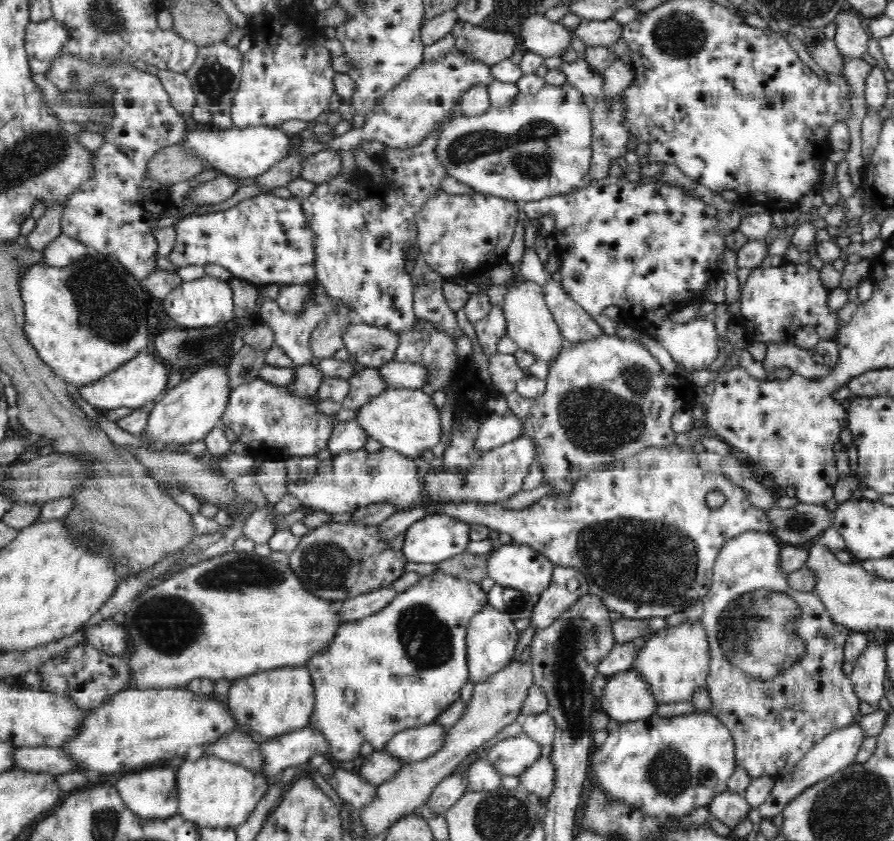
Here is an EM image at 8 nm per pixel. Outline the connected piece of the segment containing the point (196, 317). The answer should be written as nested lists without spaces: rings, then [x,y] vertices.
[[[212,276],[182,281],[181,285],[163,299],[163,309],[166,315],[176,321],[178,326],[190,326],[190,328],[204,328],[215,326],[218,323],[230,323],[236,317],[233,303],[233,290],[227,281],[218,280]]]

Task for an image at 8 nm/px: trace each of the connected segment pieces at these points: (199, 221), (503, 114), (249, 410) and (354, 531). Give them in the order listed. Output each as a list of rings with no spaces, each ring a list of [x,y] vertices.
[[[263,192],[257,196],[246,198],[240,201],[232,208],[227,210],[222,210],[218,212],[206,213],[202,216],[185,216],[182,220],[178,221],[176,226],[177,240],[174,248],[166,256],[165,260],[172,262],[173,266],[179,268],[181,266],[190,266],[190,264],[198,265],[209,265],[209,264],[219,264],[224,268],[227,268],[234,278],[243,279],[248,282],[256,282],[257,284],[310,284],[316,279],[316,233],[313,232],[312,224],[309,223],[308,216],[305,215],[305,212],[302,210],[301,198],[291,197],[289,199],[272,195],[270,192]]]
[[[568,82],[561,85],[547,83],[534,94],[519,92],[514,102],[504,108],[491,106],[484,114],[462,116],[447,123],[438,134],[435,154],[446,176],[454,176],[480,193],[530,202],[574,192],[594,181],[590,175],[591,144],[591,113],[583,102],[582,93]]]
[[[257,379],[232,390],[220,422],[234,432],[238,441],[246,444],[247,456],[264,462],[282,461],[284,456],[316,456],[329,447],[330,435],[339,420],[334,414],[318,414],[314,400],[294,397],[286,386]]]
[[[349,521],[346,523],[324,523],[312,529],[307,535],[301,537],[298,546],[289,553],[288,562],[290,568],[300,576],[301,583],[305,589],[322,599],[341,602],[356,596],[365,595],[378,588],[389,586],[396,578],[404,574],[404,562],[396,560],[396,552],[386,544],[382,538],[378,525],[354,524]]]

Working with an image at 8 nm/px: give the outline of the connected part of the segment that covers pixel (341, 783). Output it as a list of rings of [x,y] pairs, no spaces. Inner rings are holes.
[[[341,766],[334,767],[332,774],[325,777],[334,792],[346,803],[357,810],[368,806],[376,797],[377,785],[366,782],[354,770],[348,771]]]

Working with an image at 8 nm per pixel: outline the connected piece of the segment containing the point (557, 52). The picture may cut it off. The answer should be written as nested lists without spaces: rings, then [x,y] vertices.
[[[544,15],[526,16],[519,26],[519,38],[526,51],[544,57],[562,56],[570,45],[569,29]]]

